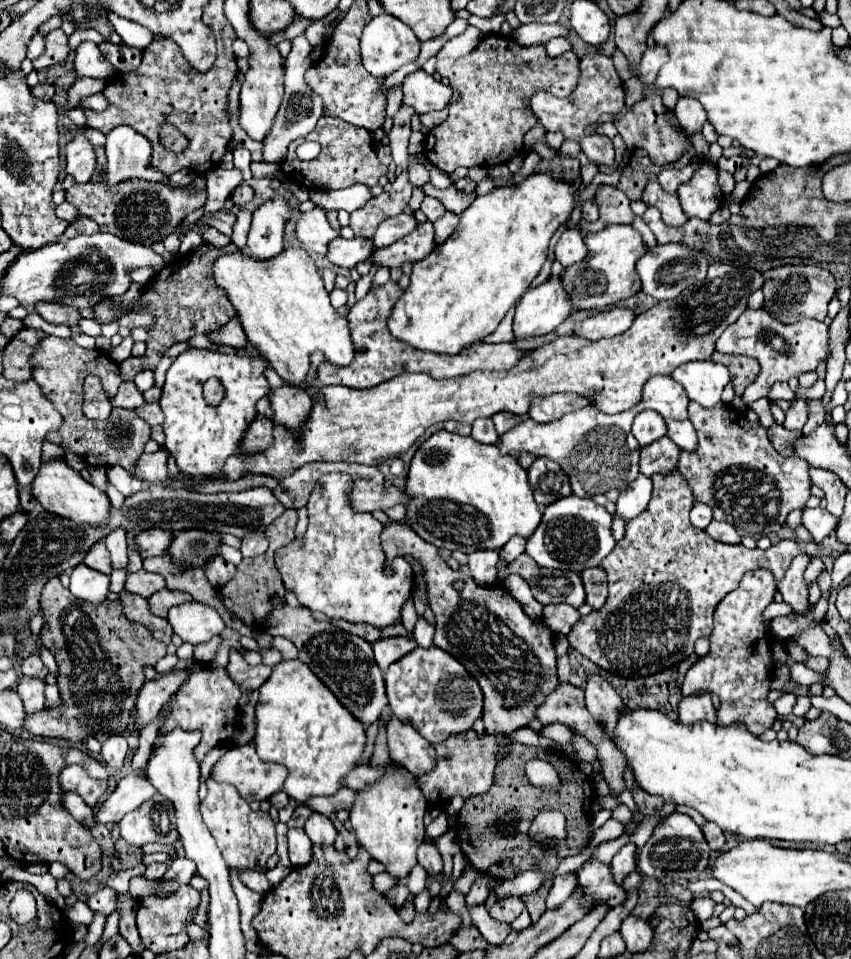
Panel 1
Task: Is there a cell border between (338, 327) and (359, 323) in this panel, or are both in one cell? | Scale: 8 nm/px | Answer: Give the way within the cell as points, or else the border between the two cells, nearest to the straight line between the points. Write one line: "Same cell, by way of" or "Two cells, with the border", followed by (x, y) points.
Two cells, with the border (325, 362), (330, 362), (337, 366), (348, 366), (352, 362), (352, 359), (354, 359), (354, 344), (350, 335), (350, 328), (348, 325), (347, 318)

